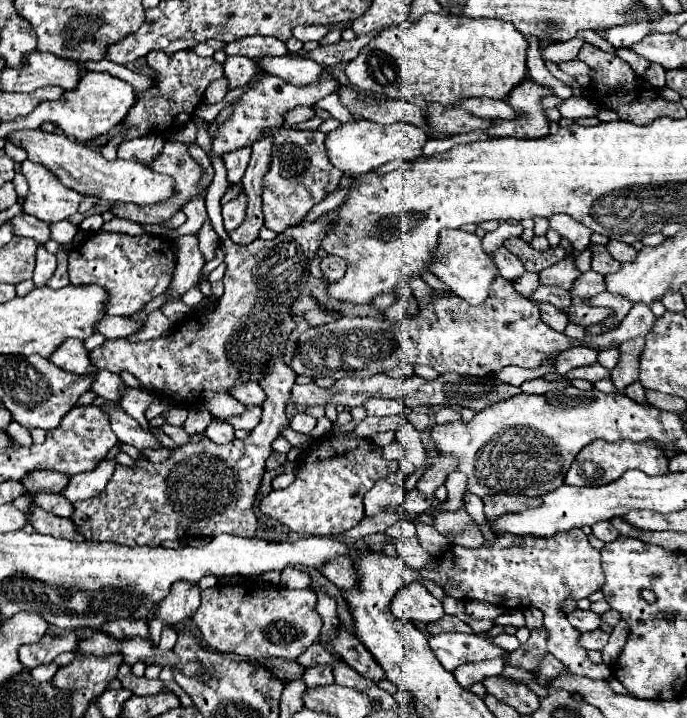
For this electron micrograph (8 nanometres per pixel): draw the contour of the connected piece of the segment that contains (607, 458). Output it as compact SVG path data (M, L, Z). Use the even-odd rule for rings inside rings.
M592 441L586 445L574 459L570 471L566 473L564 483L566 485L608 485L616 481L626 469L638 469L644 471L646 475L666 475L668 473L668 457L660 445L654 441L642 441L642 443L632 443L632 441Z

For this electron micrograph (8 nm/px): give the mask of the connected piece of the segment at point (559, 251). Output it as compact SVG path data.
M512 237L512 239L504 241L504 247L524 263L526 271L542 271L542 269L558 263L564 255L568 255L560 245L550 247L548 251L536 251L526 241L522 241L520 237Z

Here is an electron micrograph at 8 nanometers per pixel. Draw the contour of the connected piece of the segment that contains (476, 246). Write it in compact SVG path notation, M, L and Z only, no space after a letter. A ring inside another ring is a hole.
M444 229L440 233L436 253L438 261L432 265L430 271L440 277L452 289L454 295L458 293L458 297L462 297L470 305L484 305L490 295L490 287L498 277L498 269L492 255L482 249L482 239L476 233L468 233L462 229Z

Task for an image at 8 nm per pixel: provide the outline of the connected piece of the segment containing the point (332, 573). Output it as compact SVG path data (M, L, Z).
M338 557L338 559L332 559L328 561L324 567L318 567L318 571L328 577L336 587L340 587L342 591L346 589L356 589L358 583L360 583L360 577L356 575L356 569L354 569L354 561L352 559L344 559L344 557Z

